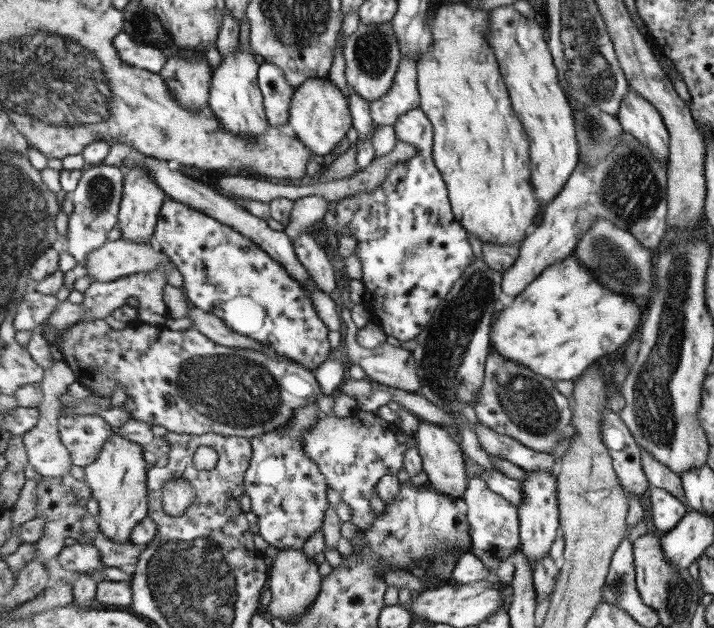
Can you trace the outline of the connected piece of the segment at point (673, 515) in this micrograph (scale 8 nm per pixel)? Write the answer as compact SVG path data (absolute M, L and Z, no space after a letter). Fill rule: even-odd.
M651 487L650 504L652 522L657 531L667 534L677 528L688 514L688 508L672 492Z

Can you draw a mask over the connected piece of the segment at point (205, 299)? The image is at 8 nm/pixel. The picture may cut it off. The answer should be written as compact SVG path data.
M167 198L164 207L161 210L160 220L159 224L157 224L154 238L160 243L161 249L165 251L165 254L168 255L176 267L183 273L183 277L185 278L185 287L183 287L183 290L193 306L202 308L205 312L217 315L235 332L269 345L271 348L279 351L285 358L304 365L308 369L315 370L319 368L319 365L326 362L332 350L331 342L329 342L329 329L324 323L324 320L321 320L321 317L312 302L311 295L307 293L307 289L305 289L299 281L289 275L288 269L285 268L283 264L273 260L273 257L269 256L269 253L265 252L265 249L262 249L258 244L255 244L255 242L249 237L246 237L244 233L237 232L237 229L225 225L224 222L216 220L215 217L208 216L207 213L200 212L199 209L195 209L190 205L183 204L172 198Z

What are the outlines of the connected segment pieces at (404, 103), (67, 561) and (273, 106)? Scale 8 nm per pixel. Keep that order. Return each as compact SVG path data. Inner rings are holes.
M403 56L392 90L372 105L374 128L381 124L394 125L400 116L421 106L418 87L418 63L410 56Z
M77 542L68 545L58 554L57 559L67 570L76 573L101 574L107 568L102 564L102 556L96 544Z
M263 62L258 80L264 94L270 124L274 127L289 126L296 89L288 83L284 71L276 64Z

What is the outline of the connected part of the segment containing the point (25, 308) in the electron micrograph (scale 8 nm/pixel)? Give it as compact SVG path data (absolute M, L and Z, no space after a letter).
M31 289L16 306L16 327L18 330L38 330L57 310L59 303L55 296L45 296Z

